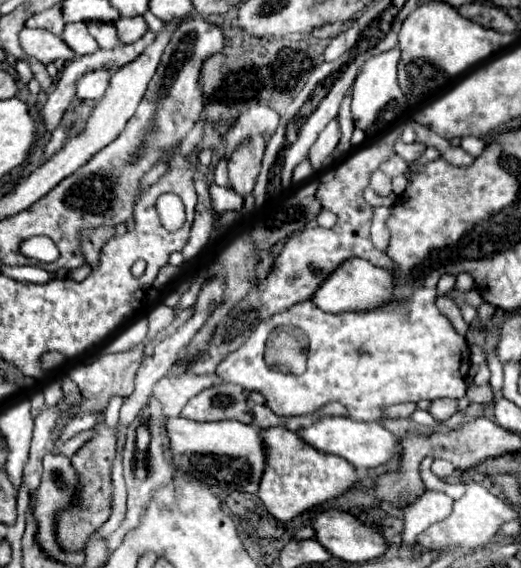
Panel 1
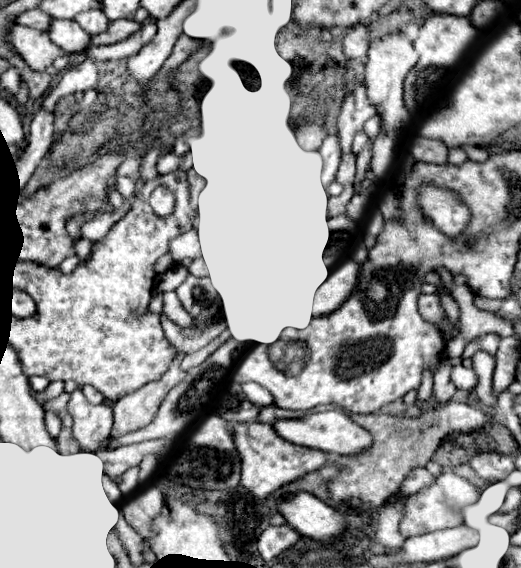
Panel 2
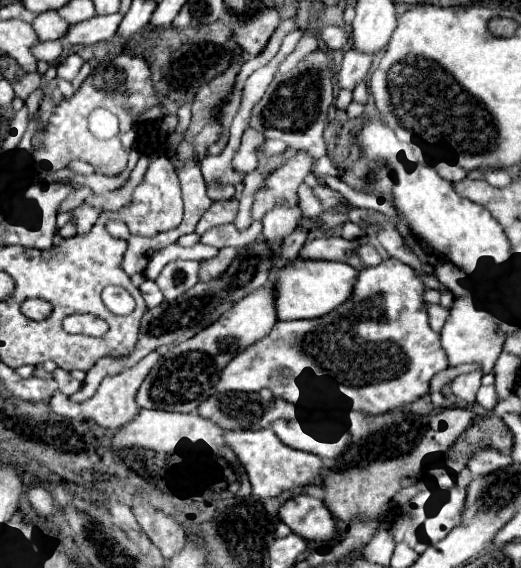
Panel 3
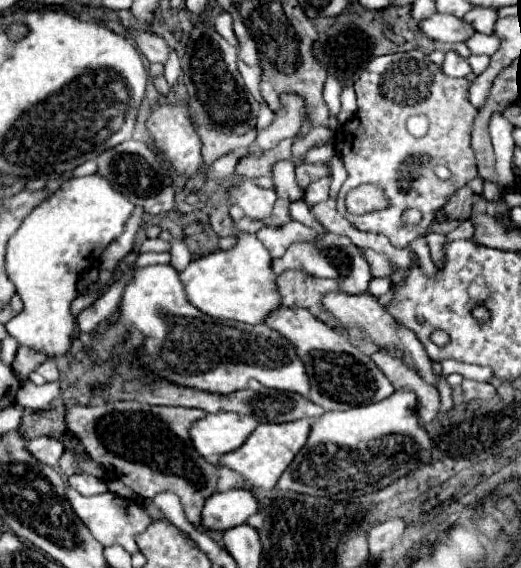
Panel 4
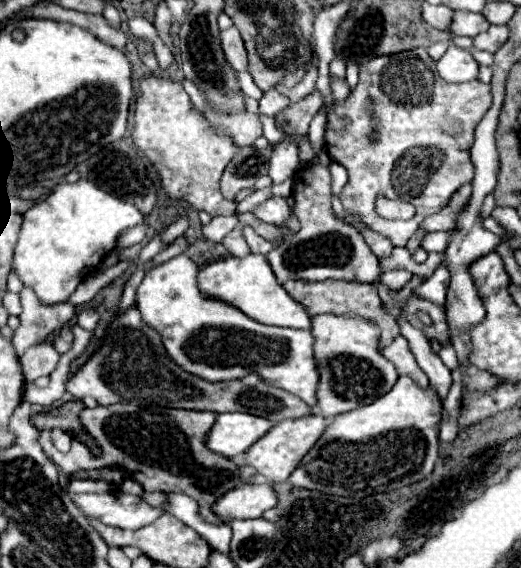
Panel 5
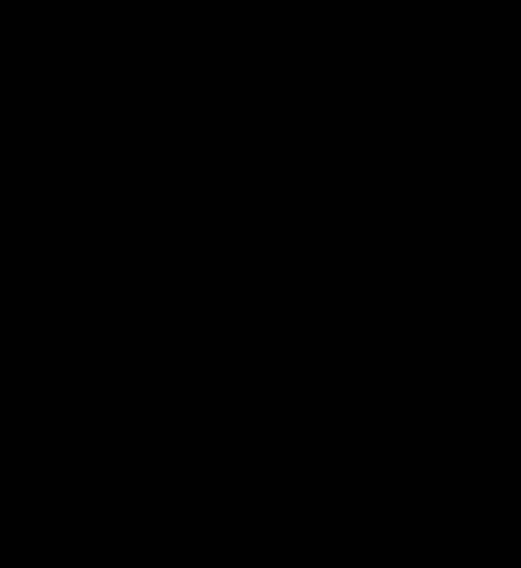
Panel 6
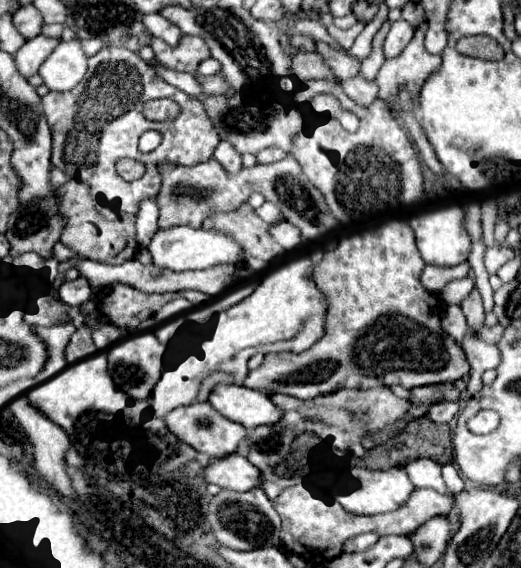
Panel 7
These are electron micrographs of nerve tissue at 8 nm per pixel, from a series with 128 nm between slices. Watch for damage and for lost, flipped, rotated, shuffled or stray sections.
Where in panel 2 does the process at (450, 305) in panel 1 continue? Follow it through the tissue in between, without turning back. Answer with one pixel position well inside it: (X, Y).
(429, 308)

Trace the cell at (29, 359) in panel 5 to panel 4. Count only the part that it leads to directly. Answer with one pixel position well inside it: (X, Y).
(48, 370)

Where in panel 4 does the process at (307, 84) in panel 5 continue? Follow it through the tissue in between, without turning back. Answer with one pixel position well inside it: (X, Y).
(286, 121)

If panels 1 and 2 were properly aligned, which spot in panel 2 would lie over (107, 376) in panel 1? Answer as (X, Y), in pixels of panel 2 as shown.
(138, 408)

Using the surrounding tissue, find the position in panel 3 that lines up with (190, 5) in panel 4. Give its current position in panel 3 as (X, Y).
(330, 5)

